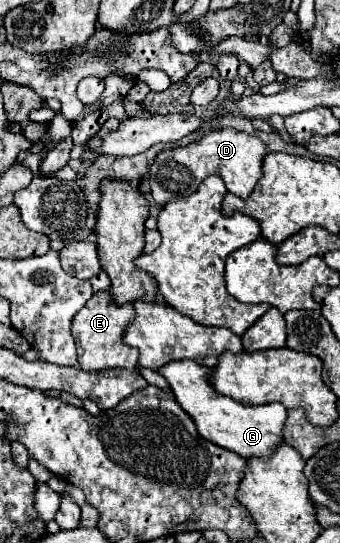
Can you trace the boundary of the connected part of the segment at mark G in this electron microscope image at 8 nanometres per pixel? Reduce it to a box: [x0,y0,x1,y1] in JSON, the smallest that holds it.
[158,360,288,460]

